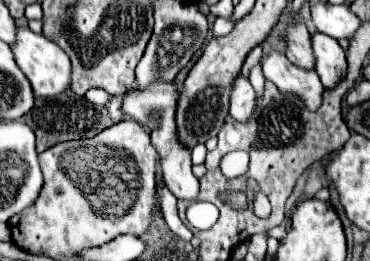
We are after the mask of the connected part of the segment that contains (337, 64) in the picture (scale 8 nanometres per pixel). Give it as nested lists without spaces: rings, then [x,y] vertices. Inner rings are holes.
[[[314,34],[312,46],[316,54],[316,72],[322,80],[324,90],[336,88],[346,76],[346,66],[348,66],[342,46],[326,34]]]

